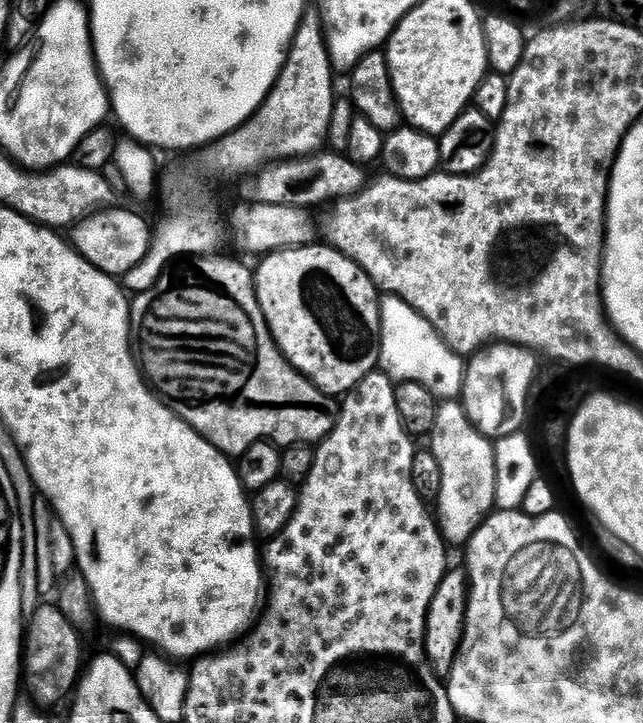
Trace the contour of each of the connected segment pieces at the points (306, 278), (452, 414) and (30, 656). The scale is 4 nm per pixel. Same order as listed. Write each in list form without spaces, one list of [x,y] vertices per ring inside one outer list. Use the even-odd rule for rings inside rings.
[[[315,243],[315,244],[309,244],[309,245],[308,245],[308,247],[307,247],[307,248],[282,248],[282,249],[280,249],[280,251],[278,251],[278,252],[270,252],[270,253],[267,253],[267,255],[265,255],[265,256],[264,256],[264,257],[263,257],[263,259],[261,259],[261,260],[264,260],[264,261],[262,261],[262,262],[261,262],[261,264],[260,264],[260,269],[259,269],[259,268],[258,268],[258,267],[257,267],[257,268],[256,268],[256,269],[255,269],[255,272],[254,272],[254,279],[255,279],[255,281],[256,281],[256,297],[257,297],[257,298],[258,298],[258,302],[259,302],[259,303],[260,303],[260,305],[261,305],[261,306],[262,306],[262,314],[263,314],[263,315],[264,315],[264,317],[265,317],[265,318],[266,318],[266,322],[267,322],[267,323],[268,323],[268,328],[269,328],[269,329],[270,329],[270,330],[271,330],[271,332],[272,332],[272,337],[273,337],[273,338],[274,338],[274,339],[276,339],[276,344],[277,344],[277,345],[278,345],[278,346],[279,346],[279,348],[280,348],[280,353],[281,353],[281,354],[282,354],[282,355],[283,355],[283,356],[284,356],[284,357],[286,357],[286,358],[287,358],[287,359],[288,359],[288,361],[290,361],[290,363],[292,363],[292,366],[293,366],[293,368],[296,368],[296,369],[297,369],[297,370],[299,370],[299,372],[300,372],[300,373],[301,373],[301,374],[303,374],[303,375],[304,375],[304,376],[305,376],[305,377],[306,377],[306,378],[307,378],[307,380],[311,380],[311,381],[312,381],[312,383],[313,383],[313,384],[315,384],[315,385],[316,385],[316,387],[317,387],[317,388],[321,388],[321,390],[323,390],[323,391],[324,391],[324,392],[327,392],[327,393],[328,393],[328,395],[329,395],[329,396],[331,396],[331,397],[333,397],[333,398],[340,398],[340,397],[343,397],[343,396],[344,396],[344,395],[345,395],[345,394],[347,394],[347,393],[349,393],[349,392],[351,392],[351,391],[352,391],[352,389],[354,389],[354,388],[356,388],[356,387],[357,387],[357,386],[358,386],[358,382],[362,382],[362,378],[366,378],[366,377],[367,377],[367,376],[369,376],[369,374],[371,374],[371,372],[374,372],[374,371],[377,371],[377,368],[378,368],[378,365],[379,365],[379,363],[380,363],[380,312],[374,312],[374,308],[372,308],[372,302],[380,302],[380,301],[381,301],[381,299],[382,299],[382,296],[381,296],[381,293],[380,293],[380,292],[379,292],[379,291],[378,291],[378,289],[377,289],[377,286],[376,286],[376,283],[374,283],[374,281],[373,281],[373,280],[371,280],[371,278],[370,278],[370,277],[369,277],[369,276],[368,276],[368,275],[366,275],[366,273],[364,273],[364,271],[363,271],[363,270],[362,270],[362,269],[361,269],[361,268],[360,268],[360,265],[359,265],[359,264],[357,264],[357,263],[356,263],[356,261],[355,261],[355,260],[351,260],[351,259],[350,259],[350,258],[349,258],[349,257],[348,257],[348,256],[344,256],[344,255],[342,255],[342,254],[341,254],[341,252],[338,252],[338,251],[336,251],[336,249],[335,249],[335,248],[333,248],[333,247],[331,247],[331,246],[325,246],[325,248],[320,248],[320,247],[321,247],[321,245],[320,245],[320,244],[319,244],[319,243]],[[332,278],[334,278],[334,280],[356,280],[356,286],[360,286],[360,290],[356,290],[356,292],[360,292],[360,294],[356,294],[356,302],[360,302],[360,298],[368,298],[368,302],[370,302],[370,308],[360,308],[360,312],[362,312],[362,314],[370,314],[370,316],[362,316],[362,314],[360,314],[360,316],[358,316],[358,314],[356,314],[356,318],[360,318],[360,320],[356,320],[356,334],[360,334],[360,338],[362,338],[362,340],[360,340],[360,342],[362,342],[362,344],[332,344],[332,342],[326,342],[326,334],[324,334],[324,332],[320,332],[320,330],[326,330],[326,328],[330,328],[330,326],[328,326],[328,324],[324,324],[324,322],[322,322],[322,324],[318,324],[318,318],[320,318],[320,316],[322,316],[322,318],[324,318],[324,320],[326,320],[326,322],[330,322],[330,318],[326,318],[326,312],[328,312],[328,308],[330,308],[330,296],[332,296],[332,294],[330,294],[330,292],[336,292],[336,288],[332,288]]]
[[[463,403],[440,404],[430,433],[430,451],[442,466],[438,527],[447,543],[467,545],[496,502],[496,449],[493,441],[470,422]]]
[[[55,611],[48,612],[45,616],[36,616],[33,620],[31,617],[30,620],[30,639],[22,656],[22,672],[26,677],[26,684],[28,680],[33,694],[41,700],[39,701],[41,705],[58,703],[68,691],[69,695],[82,672],[82,664],[80,668],[81,633],[75,628],[60,628],[63,620],[64,617]],[[53,622],[56,623],[56,628],[52,628]]]

